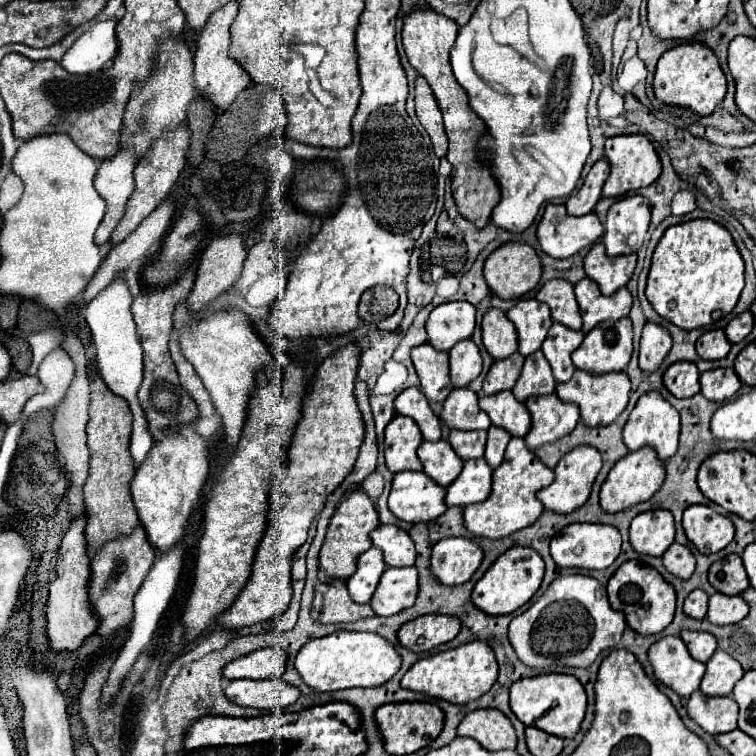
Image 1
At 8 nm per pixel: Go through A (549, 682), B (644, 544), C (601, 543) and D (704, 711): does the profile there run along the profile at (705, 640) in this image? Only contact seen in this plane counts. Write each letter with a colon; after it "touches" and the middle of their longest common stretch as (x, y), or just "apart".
A: apart
B: apart
C: apart
D: apart

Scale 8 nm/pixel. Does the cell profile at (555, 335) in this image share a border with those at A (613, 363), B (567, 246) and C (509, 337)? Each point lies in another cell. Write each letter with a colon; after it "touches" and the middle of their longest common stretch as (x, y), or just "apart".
A: touches (574, 350)
B: apart
C: apart

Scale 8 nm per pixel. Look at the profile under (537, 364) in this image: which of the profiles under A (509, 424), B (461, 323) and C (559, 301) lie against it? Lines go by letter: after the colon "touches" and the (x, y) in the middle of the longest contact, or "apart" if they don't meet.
A: touches (515, 397)
B: apart
C: apart

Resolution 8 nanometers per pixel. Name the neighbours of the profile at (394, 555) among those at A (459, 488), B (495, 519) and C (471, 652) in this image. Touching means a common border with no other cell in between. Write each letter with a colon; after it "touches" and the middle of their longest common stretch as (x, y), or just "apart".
A: apart
B: apart
C: apart

